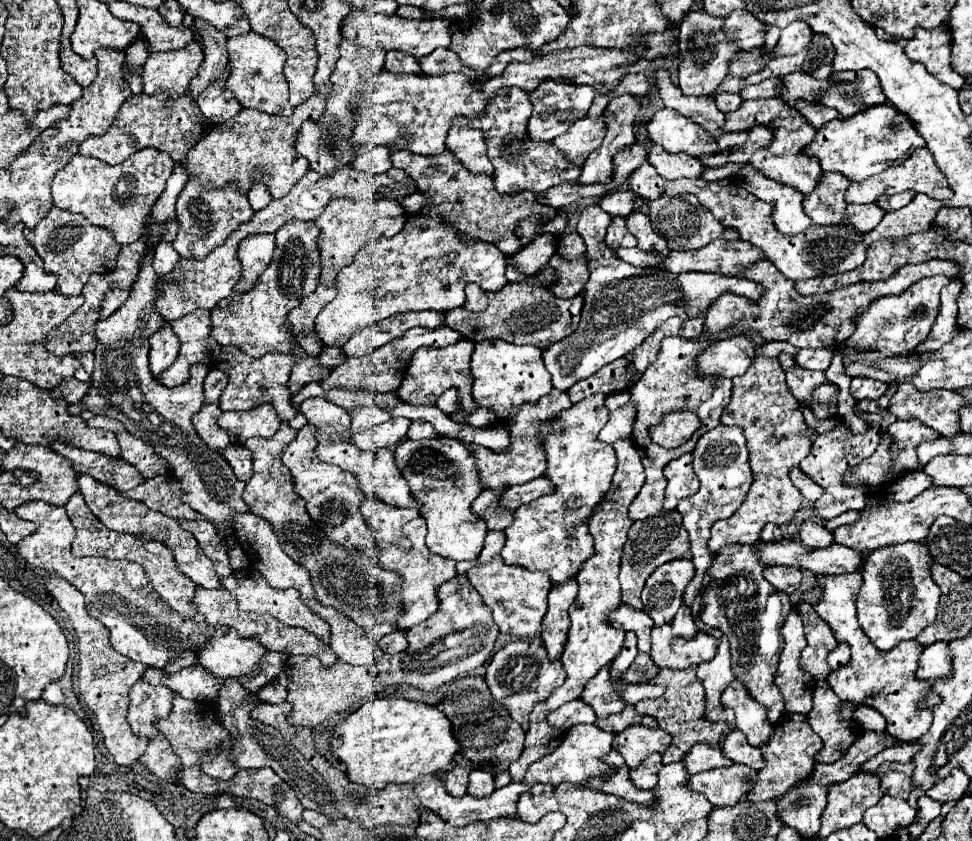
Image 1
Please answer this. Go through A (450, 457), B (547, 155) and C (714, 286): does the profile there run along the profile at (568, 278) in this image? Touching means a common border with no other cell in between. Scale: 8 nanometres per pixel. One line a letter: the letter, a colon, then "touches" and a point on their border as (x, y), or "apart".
A: apart
B: apart
C: touches (588, 272)

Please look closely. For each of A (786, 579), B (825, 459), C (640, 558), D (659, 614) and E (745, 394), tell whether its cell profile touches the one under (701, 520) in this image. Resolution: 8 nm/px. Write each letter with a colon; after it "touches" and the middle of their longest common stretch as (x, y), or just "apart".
A: apart
B: apart
C: touches (686, 532)
D: touches (690, 581)
E: touches (748, 489)

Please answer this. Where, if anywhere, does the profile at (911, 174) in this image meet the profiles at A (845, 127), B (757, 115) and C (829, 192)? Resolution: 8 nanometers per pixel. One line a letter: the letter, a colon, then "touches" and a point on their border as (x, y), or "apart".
A: touches (888, 166)
B: apart
C: touches (854, 203)

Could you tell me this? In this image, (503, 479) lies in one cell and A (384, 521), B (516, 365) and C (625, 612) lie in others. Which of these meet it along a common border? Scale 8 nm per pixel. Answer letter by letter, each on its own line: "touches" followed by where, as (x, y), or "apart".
A: apart
B: touches (528, 402)
C: apart

